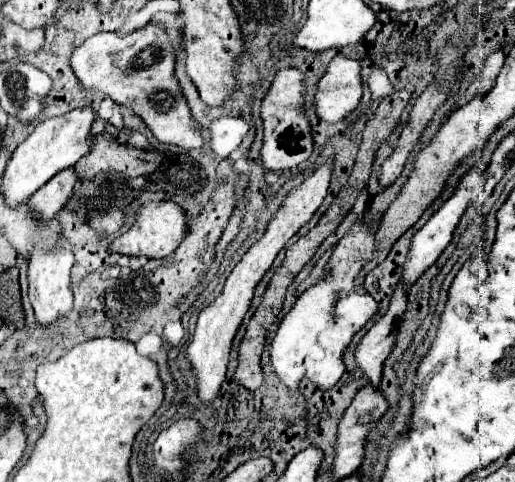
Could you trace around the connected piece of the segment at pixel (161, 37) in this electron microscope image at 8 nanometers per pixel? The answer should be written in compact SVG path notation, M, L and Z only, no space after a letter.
M148 22L124 36L116 32L94 34L74 50L70 62L86 90L98 90L114 102L132 108L160 142L186 150L204 146L200 124L192 118L178 78L174 76L176 54L162 24Z

